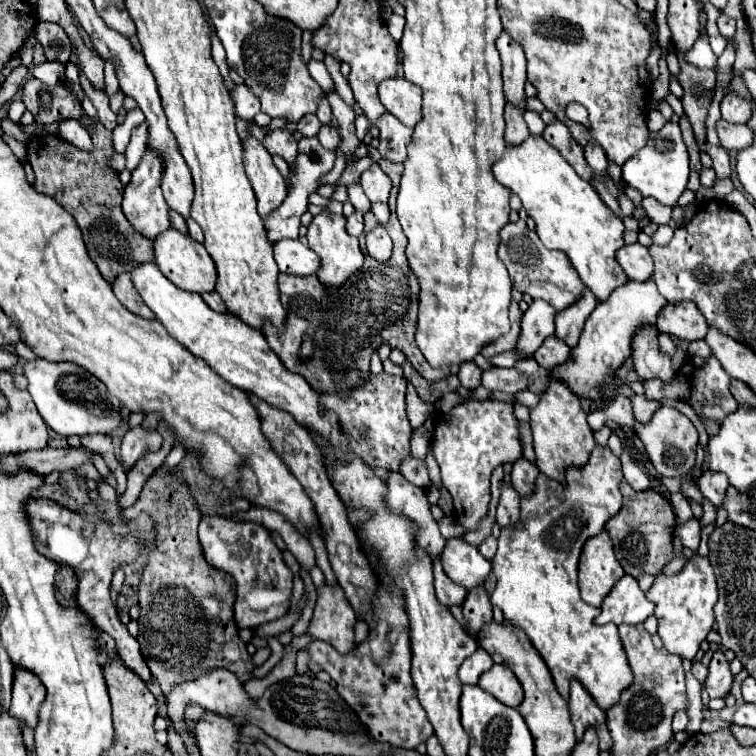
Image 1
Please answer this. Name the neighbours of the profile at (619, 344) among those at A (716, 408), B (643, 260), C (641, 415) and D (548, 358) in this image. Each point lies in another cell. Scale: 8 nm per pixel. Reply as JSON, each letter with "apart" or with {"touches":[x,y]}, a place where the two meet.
{"A":"apart","B":{"touches":[639,281]},"C":"apart","D":{"touches":[564,363]}}

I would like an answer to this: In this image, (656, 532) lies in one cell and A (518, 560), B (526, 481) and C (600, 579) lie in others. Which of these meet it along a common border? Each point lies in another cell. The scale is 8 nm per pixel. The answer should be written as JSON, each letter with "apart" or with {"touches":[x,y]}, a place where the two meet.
{"A":{"touches":[619,508]},"B":"apart","C":{"touches":[615,552]}}

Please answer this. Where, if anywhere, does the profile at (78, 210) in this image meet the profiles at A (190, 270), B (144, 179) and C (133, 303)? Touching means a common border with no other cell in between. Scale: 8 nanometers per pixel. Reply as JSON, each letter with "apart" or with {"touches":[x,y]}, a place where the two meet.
{"A":{"touches":[153,249]},"B":{"touches":[129,221]},"C":{"touches":[119,274]}}

